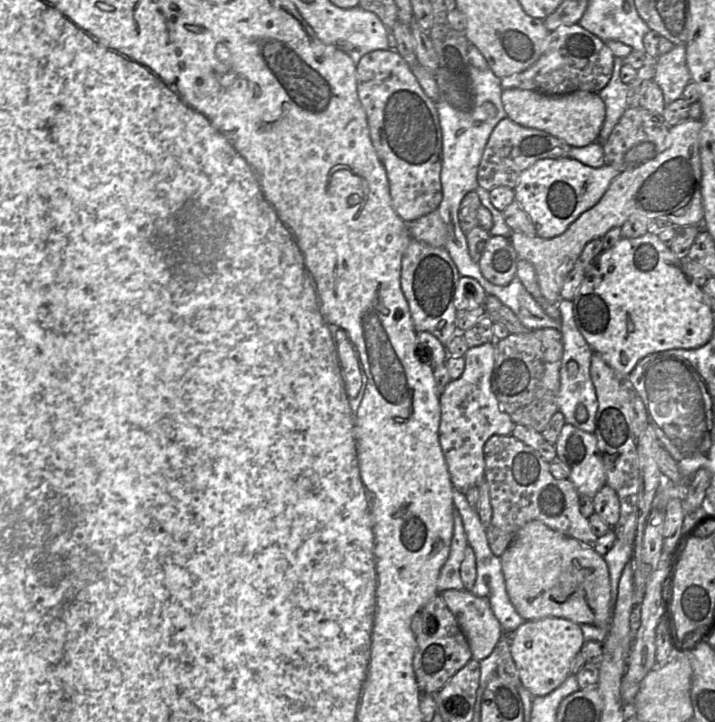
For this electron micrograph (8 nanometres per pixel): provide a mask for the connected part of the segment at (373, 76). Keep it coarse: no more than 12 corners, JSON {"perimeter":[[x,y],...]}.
{"perimeter":[[395,50],[356,83],[405,222],[442,199],[435,101]]}

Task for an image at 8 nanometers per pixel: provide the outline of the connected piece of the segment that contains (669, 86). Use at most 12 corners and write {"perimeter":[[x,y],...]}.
{"perimeter":[[685,44],[657,58],[653,81],[665,106],[692,81]]}

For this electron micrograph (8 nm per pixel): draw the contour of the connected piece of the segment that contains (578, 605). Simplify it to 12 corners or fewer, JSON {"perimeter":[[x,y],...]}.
{"perimeter":[[532,520],[500,560],[525,621],[609,630],[593,546]]}

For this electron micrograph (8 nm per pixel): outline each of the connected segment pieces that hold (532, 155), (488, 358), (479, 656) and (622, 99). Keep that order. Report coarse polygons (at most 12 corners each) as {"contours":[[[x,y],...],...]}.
{"contours":[[[505,117],[493,129],[478,185],[514,189],[536,161],[569,157],[571,146]],[[495,343],[470,347],[439,395],[453,489],[485,482],[484,445],[515,423],[491,387]],[[464,589],[440,595],[472,658],[489,656],[503,630],[488,600]],[[614,56],[608,84],[598,92],[605,119],[596,142],[604,144],[628,108],[629,86],[620,79],[623,58]]]}

